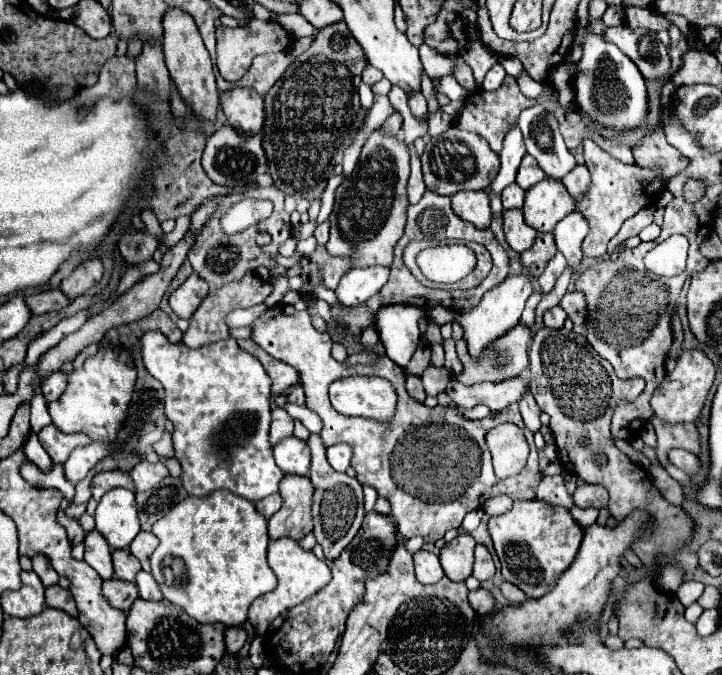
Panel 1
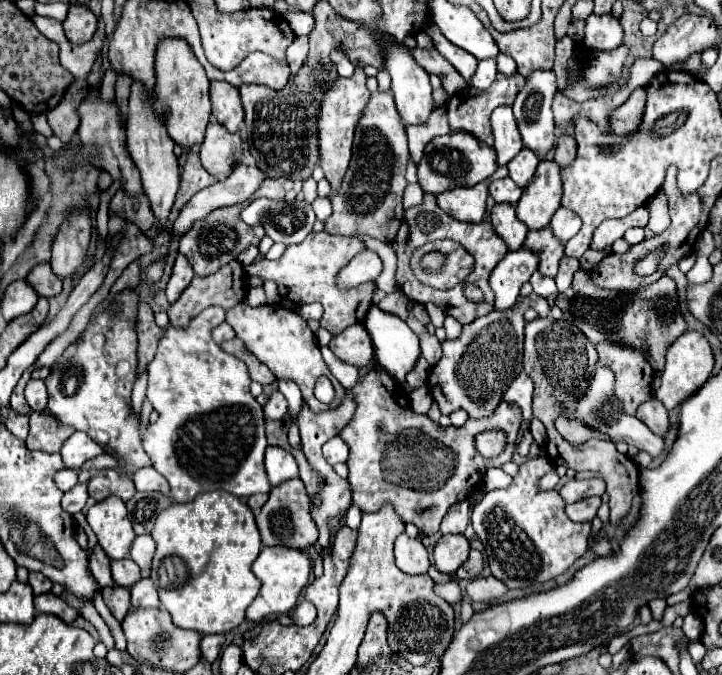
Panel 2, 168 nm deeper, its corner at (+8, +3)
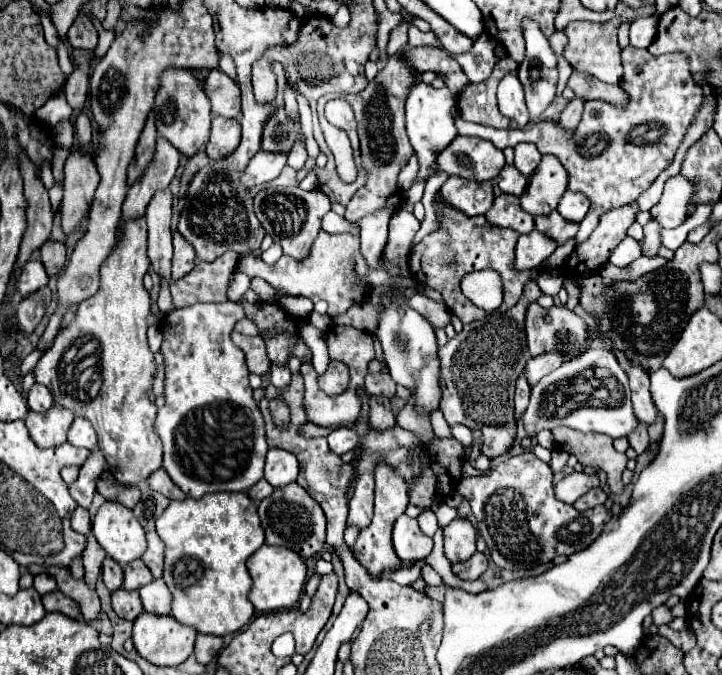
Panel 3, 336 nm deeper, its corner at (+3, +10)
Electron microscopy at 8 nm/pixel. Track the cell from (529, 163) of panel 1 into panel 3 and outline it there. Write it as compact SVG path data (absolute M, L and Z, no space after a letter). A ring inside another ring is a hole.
M523 142L523 144L515 146L515 168L523 176L529 178L533 174L533 170L539 166L539 160L541 160L541 154L539 154L535 144Z

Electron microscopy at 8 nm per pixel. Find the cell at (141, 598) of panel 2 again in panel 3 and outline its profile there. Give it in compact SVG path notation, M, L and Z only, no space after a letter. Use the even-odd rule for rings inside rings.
M157 578L145 586L139 588L143 608L153 614L169 614L171 610L171 594L169 588L165 586L163 578Z

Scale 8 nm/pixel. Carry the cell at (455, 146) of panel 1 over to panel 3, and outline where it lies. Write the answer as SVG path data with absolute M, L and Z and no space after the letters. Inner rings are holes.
M457 136L445 150L437 154L431 176L435 176L437 172L445 172L449 176L485 182L493 180L503 166L503 150L499 150L493 142L473 136Z

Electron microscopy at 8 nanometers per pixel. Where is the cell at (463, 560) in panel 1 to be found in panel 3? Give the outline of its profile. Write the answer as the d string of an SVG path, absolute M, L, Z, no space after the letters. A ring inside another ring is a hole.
M455 518L447 528L443 528L443 534L445 534L445 556L449 562L469 560L477 552L475 548L477 532L469 520Z

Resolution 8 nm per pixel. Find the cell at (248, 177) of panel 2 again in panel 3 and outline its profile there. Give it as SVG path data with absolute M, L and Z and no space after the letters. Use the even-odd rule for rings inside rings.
M259 150L251 158L251 162L245 168L245 172L241 174L241 184L249 190L253 186L271 182L271 180L275 180L281 174L285 162L287 162L285 154L269 154L269 152Z

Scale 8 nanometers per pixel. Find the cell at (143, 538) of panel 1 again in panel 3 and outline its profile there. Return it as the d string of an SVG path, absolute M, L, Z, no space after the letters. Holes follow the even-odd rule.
M147 532L147 550L141 558L145 566L151 570L153 578L161 578L163 572L163 540L157 532Z

